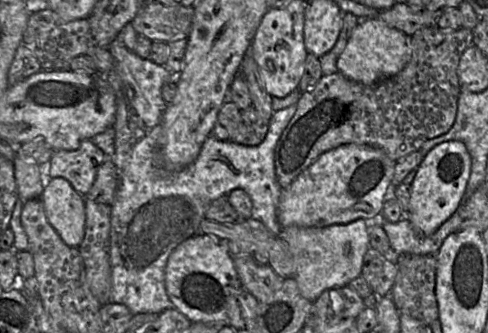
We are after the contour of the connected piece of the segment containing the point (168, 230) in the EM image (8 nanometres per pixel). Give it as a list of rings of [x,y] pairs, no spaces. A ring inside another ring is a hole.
[[[117,38],[109,45],[109,52],[114,58],[114,67],[111,71],[106,74],[106,81],[112,87],[115,98],[116,98],[116,114],[114,126],[108,127],[103,132],[93,136],[90,140],[94,145],[100,148],[108,159],[111,159],[115,164],[118,173],[118,187],[111,204],[111,215],[110,215],[110,235],[109,235],[109,259],[111,266],[111,302],[123,304],[128,307],[133,315],[137,313],[155,313],[160,314],[165,309],[172,307],[166,288],[165,288],[165,267],[170,253],[184,240],[199,233],[199,226],[201,221],[205,218],[205,210],[208,205],[216,198],[227,195],[233,189],[243,189],[250,197],[252,202],[251,217],[262,222],[268,230],[273,234],[279,236],[282,226],[280,225],[277,218],[277,206],[279,197],[281,194],[281,187],[276,179],[275,167],[274,167],[274,150],[278,139],[280,138],[284,128],[294,115],[296,111],[296,104],[292,104],[284,109],[273,111],[273,114],[269,121],[268,130],[263,141],[256,146],[247,146],[238,144],[231,140],[219,140],[212,135],[206,137],[202,144],[200,152],[197,158],[185,168],[169,173],[163,169],[160,162],[160,147],[161,147],[161,119],[163,112],[166,109],[167,103],[162,98],[161,89],[167,82],[175,81],[178,73],[172,73],[166,66],[157,65],[151,59],[144,59],[136,55],[134,52],[129,51],[122,42]]]

